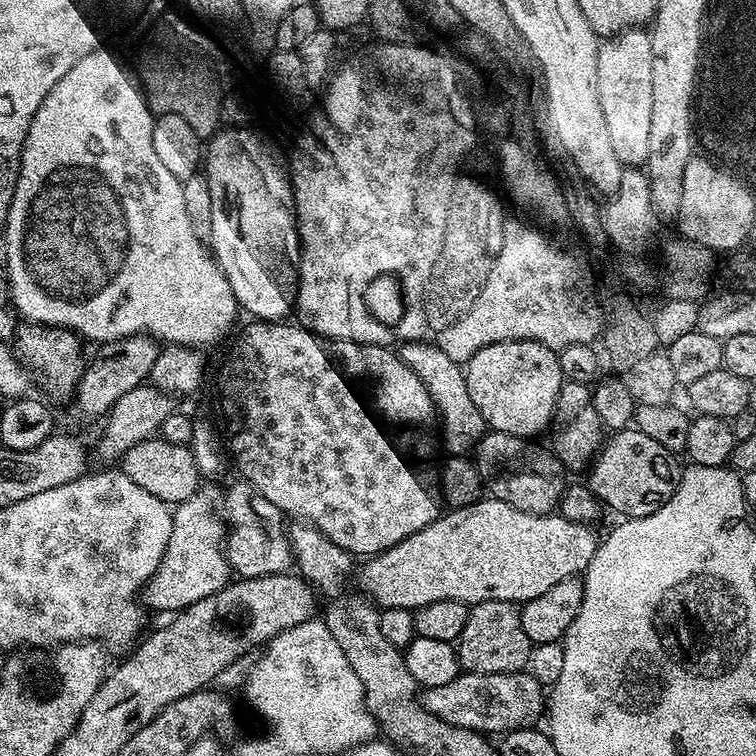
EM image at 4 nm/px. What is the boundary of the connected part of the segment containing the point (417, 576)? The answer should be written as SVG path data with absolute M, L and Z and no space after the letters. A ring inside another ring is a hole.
M481 498L478 502L474 502L470 506L462 506L461 508L453 508L445 511L434 523L426 526L422 530L418 530L414 534L410 534L410 538L406 538L402 542L398 542L394 546L387 548L385 552L380 552L376 556L365 559L364 564L364 588L363 591L381 609L385 608L410 608L417 609L426 606L430 602L442 602L449 600L450 602L462 602L469 606L481 604L482 602L490 602L497 600L498 602L510 602L517 606L523 605L526 600L538 598L538 594L546 594L546 590L550 590L550 586L558 586L558 582L562 582L571 576L580 576L588 571L590 562L594 558L598 547L597 529L587 524L579 524L578 522L570 522L559 514L530 514L518 510L514 506L510 506L506 502L495 498Z

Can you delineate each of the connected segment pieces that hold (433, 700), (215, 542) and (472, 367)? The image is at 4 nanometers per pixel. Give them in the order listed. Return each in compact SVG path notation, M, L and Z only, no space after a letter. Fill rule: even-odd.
M527 670L506 674L461 671L454 682L423 689L422 703L427 712L442 718L442 722L450 722L455 728L469 728L481 734L503 734L516 728L533 727L536 719L545 715L546 688Z
M201 490L186 502L175 505L170 542L166 554L162 554L162 562L158 562L158 570L154 570L142 589L143 603L156 612L175 614L222 590L230 580L225 548L226 524L218 511L217 497L215 500L207 490Z
M529 340L491 344L469 358L464 377L474 406L491 431L536 438L551 425L562 383L560 358L551 348Z

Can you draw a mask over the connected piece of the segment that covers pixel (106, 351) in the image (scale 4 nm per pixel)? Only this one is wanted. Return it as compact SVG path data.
M146 335L127 336L121 340L110 340L103 345L97 360L87 361L84 373L76 384L76 391L71 397L70 405L84 420L103 418L109 410L122 398L122 394L130 394L139 384L145 383L154 370L154 362L158 362L161 345Z

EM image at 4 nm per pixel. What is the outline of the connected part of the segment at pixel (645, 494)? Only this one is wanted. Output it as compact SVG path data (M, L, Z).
M634 426L613 432L604 441L600 453L587 469L586 483L605 509L613 508L624 518L654 514L674 494L678 468L672 465L673 453L667 452L654 438L642 434Z

